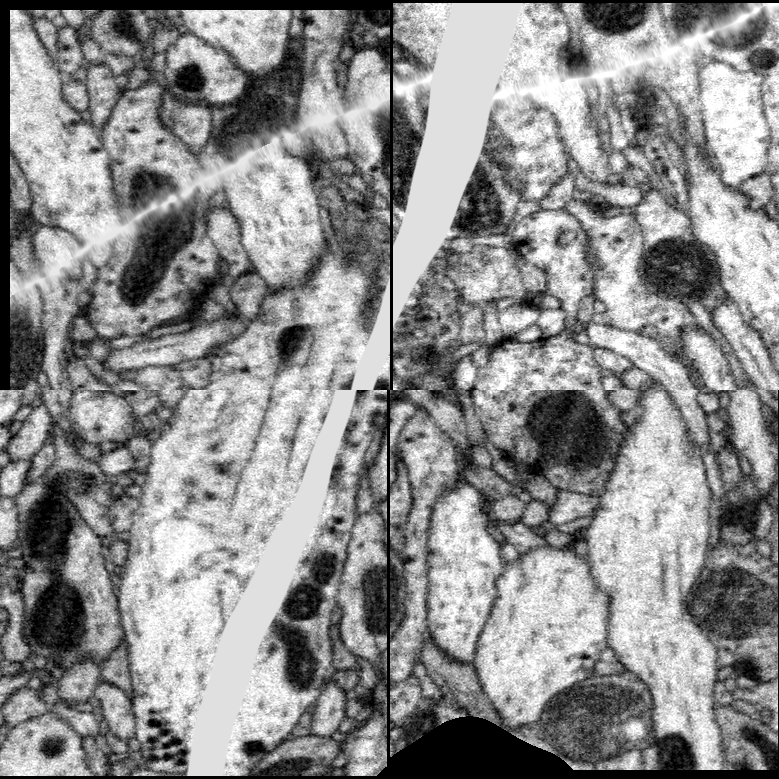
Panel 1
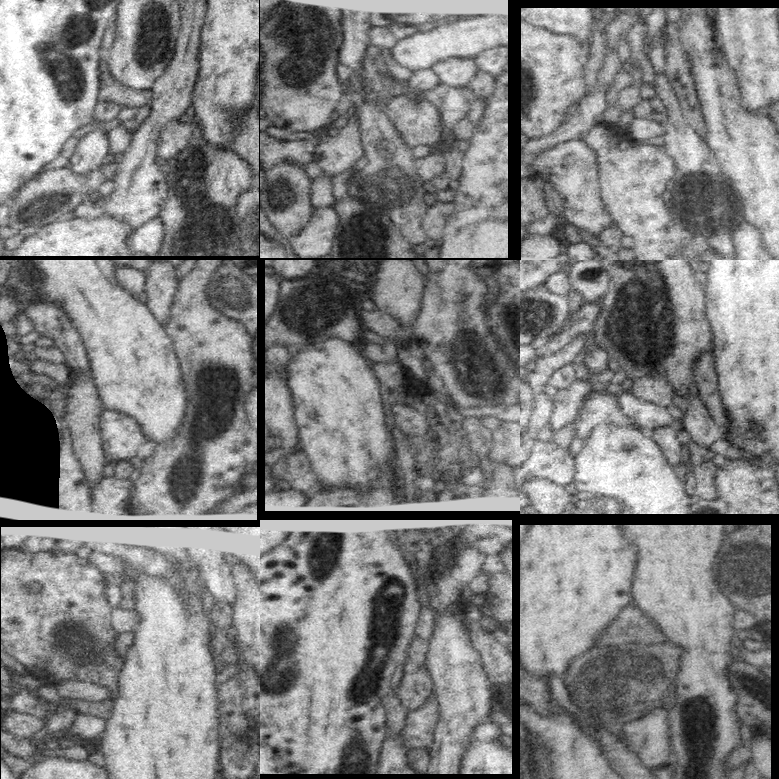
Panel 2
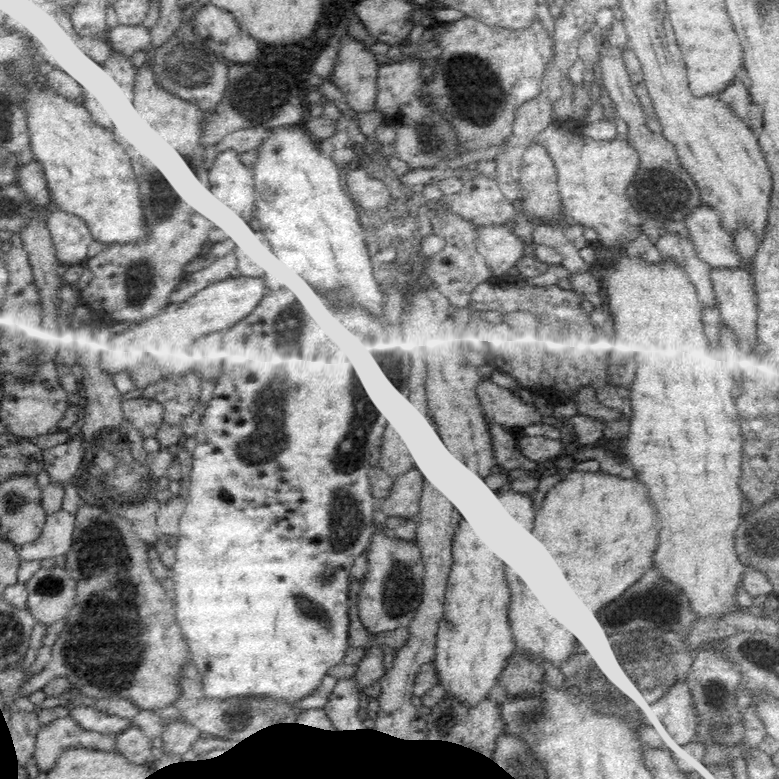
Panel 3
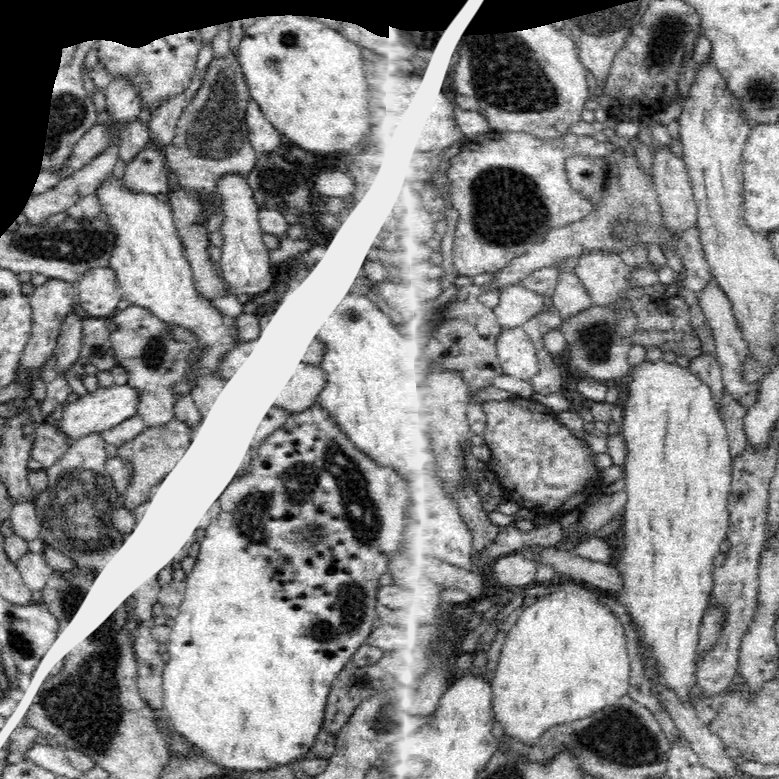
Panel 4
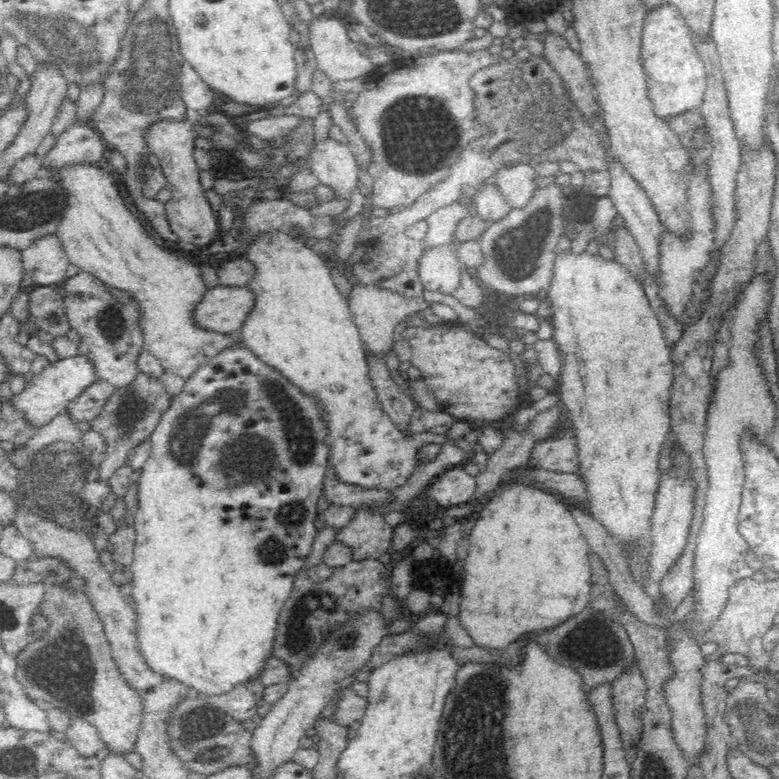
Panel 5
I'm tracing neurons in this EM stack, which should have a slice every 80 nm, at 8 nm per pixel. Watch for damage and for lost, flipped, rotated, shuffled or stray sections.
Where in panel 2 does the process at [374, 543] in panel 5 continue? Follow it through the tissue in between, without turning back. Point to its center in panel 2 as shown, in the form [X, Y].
[421, 723]

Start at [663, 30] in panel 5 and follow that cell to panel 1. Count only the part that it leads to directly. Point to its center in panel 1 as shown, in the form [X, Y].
[737, 132]

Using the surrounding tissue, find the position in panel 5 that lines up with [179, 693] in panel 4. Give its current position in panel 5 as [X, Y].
[145, 637]

